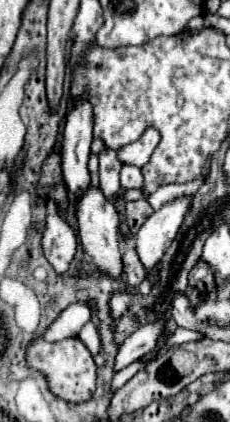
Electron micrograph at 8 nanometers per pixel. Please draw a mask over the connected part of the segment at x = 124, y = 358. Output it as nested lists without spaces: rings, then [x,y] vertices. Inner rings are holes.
[[[157,319],[153,323],[147,323],[147,325],[141,325],[133,335],[129,335],[125,339],[125,343],[119,347],[117,351],[117,357],[115,357],[115,371],[121,371],[125,369],[127,365],[131,365],[133,361],[141,359],[145,353],[149,353],[155,343],[157,343],[157,335],[161,335],[161,331],[165,329],[163,327],[165,321],[163,319]]]

